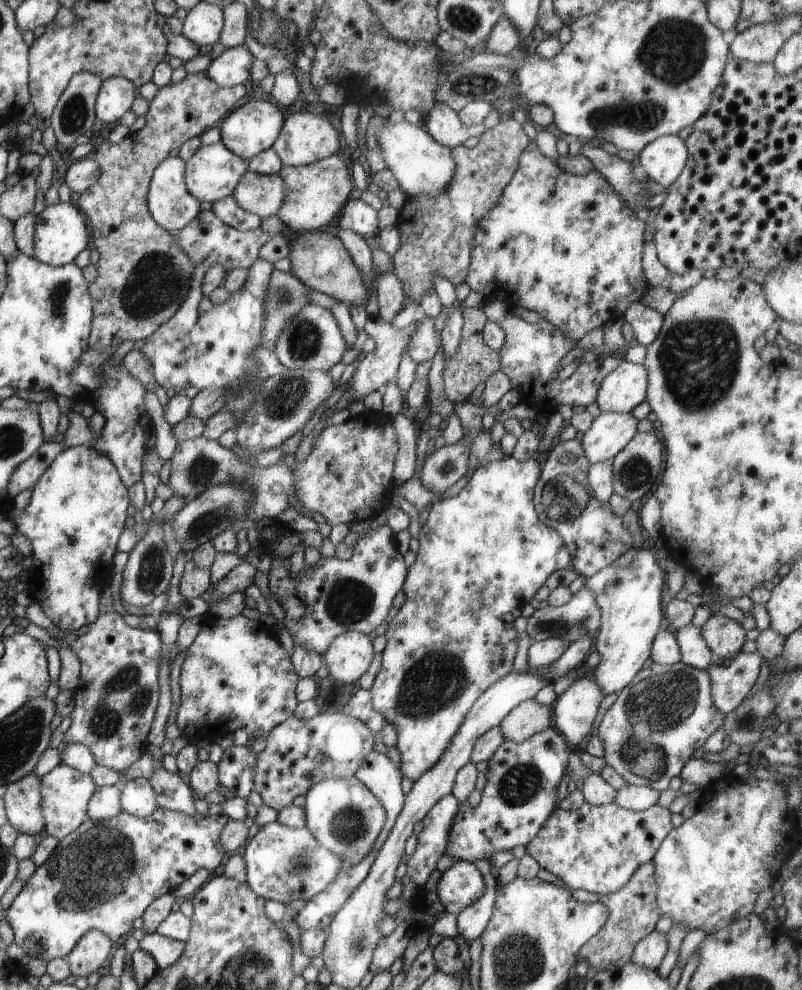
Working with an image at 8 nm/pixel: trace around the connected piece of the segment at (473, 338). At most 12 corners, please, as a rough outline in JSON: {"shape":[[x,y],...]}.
{"shape":[[482,306],[462,307],[456,354],[442,372],[444,396],[469,400],[500,371],[500,353],[486,346]]}

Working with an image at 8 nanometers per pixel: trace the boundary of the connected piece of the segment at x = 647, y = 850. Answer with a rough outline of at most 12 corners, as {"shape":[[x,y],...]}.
{"shape":[[658,803],[558,808],[525,846],[570,890],[610,894],[674,828]]}

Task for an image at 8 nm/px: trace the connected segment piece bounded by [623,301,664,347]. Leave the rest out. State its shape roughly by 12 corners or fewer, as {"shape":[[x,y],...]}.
{"shape":[[640,301],[623,317],[646,347],[656,340],[664,320]]}

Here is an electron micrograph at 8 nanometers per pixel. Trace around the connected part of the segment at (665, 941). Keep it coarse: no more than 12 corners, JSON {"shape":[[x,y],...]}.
{"shape":[[654,929],[634,948],[631,962],[657,970],[669,936]]}

